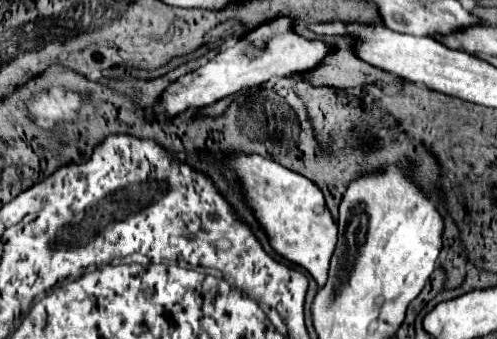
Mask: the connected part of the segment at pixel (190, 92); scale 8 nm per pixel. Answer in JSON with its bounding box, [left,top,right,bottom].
[145,18,331,120]

